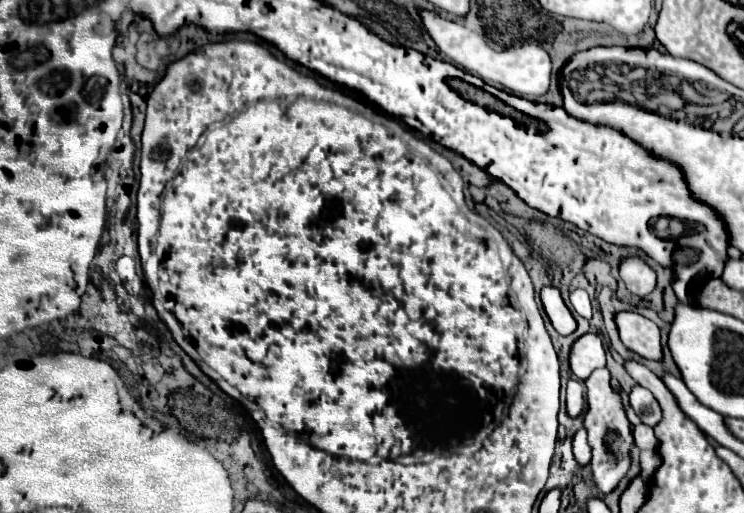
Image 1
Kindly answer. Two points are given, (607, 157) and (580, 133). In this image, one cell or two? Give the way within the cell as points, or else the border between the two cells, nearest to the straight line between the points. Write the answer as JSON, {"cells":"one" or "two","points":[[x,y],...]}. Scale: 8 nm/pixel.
{"cells":"one","points":[[580,146]]}

